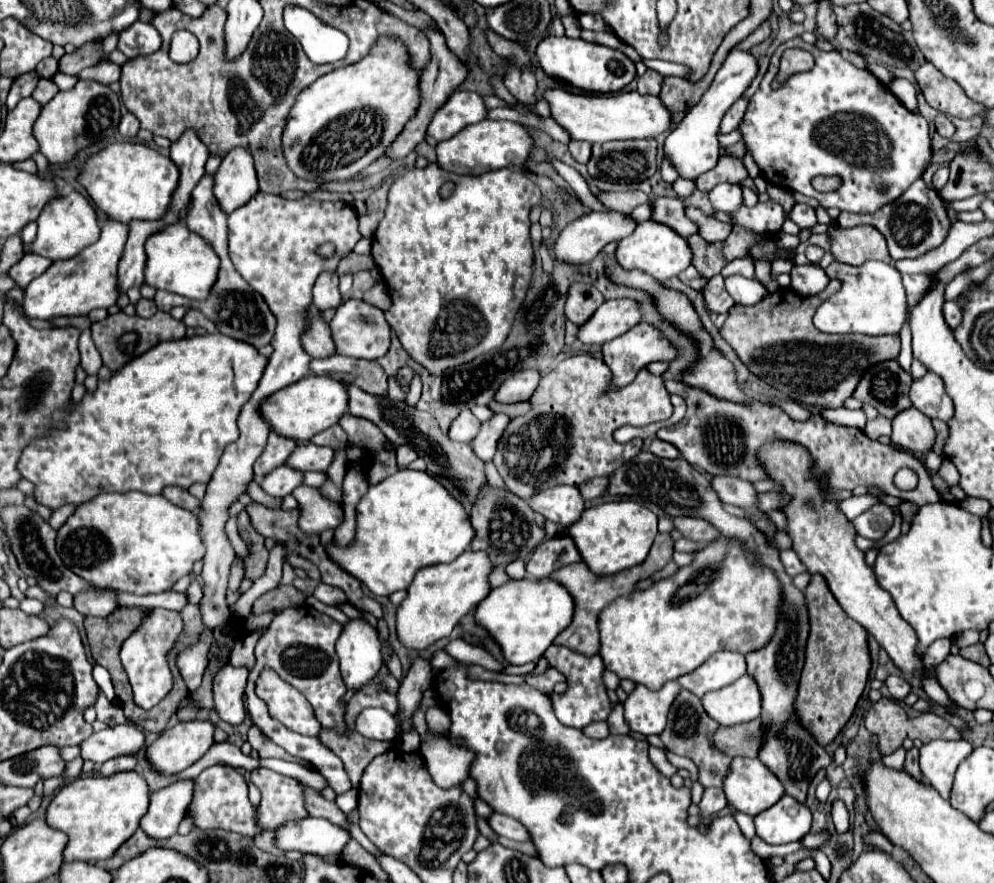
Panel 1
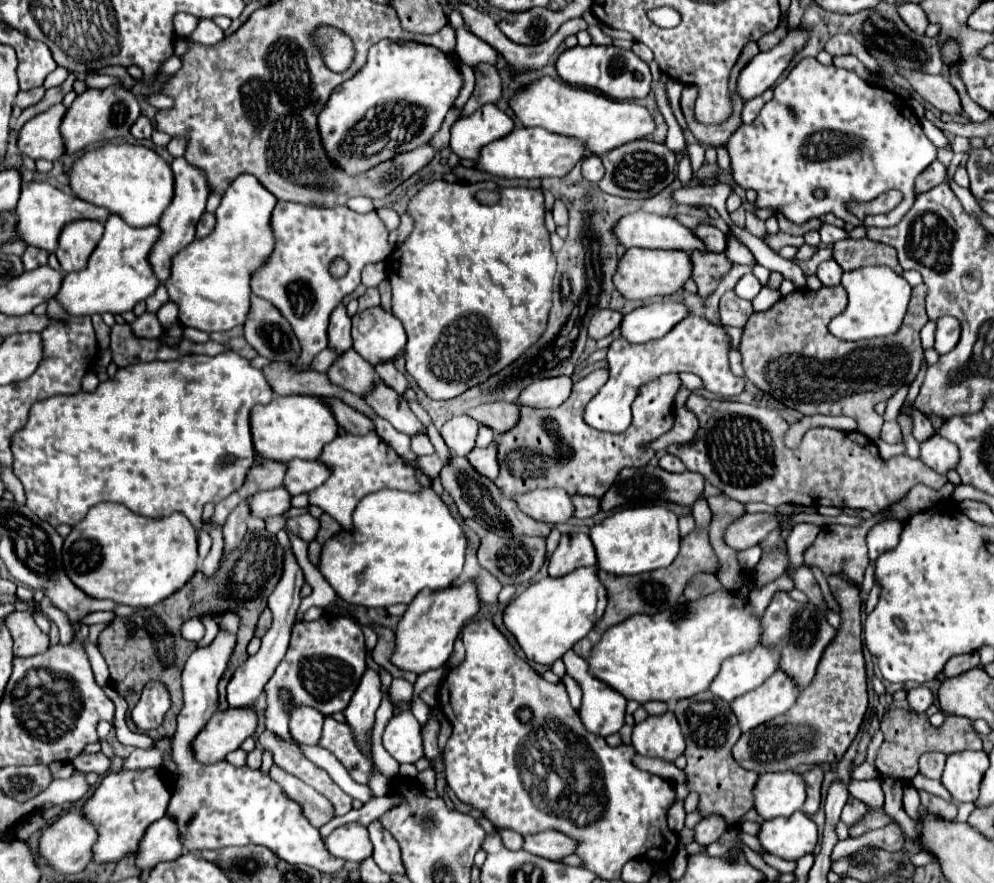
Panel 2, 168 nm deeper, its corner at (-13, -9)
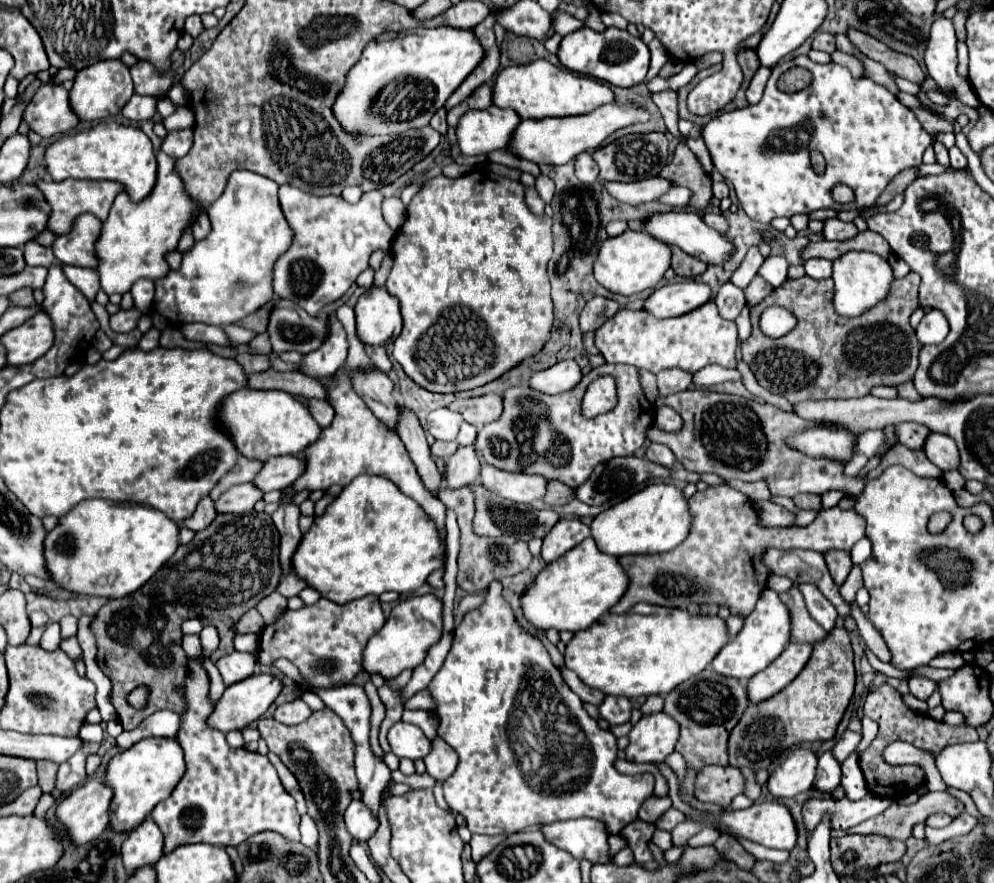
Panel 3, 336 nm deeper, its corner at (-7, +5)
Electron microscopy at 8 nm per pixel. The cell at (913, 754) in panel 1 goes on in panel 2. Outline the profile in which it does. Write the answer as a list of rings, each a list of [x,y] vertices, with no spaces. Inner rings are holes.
[[[920,792],[920,798],[922,798],[922,808],[924,808],[926,814],[932,814],[932,816],[938,816],[938,818],[944,818],[944,820],[954,820],[956,810],[958,810],[956,804],[946,802],[942,798],[934,798],[928,792]]]

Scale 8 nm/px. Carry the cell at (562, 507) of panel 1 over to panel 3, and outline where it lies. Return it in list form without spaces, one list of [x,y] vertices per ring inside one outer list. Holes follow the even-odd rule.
[[[484,462],[480,472],[480,482],[500,494],[502,498],[508,498],[518,504],[532,504],[536,500],[542,500],[546,496],[548,480],[544,476],[532,476],[532,474],[512,474],[504,470],[496,470],[494,466],[488,466]]]

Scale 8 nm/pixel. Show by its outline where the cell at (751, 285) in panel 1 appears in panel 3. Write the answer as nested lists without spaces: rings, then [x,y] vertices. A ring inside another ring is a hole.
[[[750,248],[748,254],[744,256],[742,264],[736,268],[736,272],[732,274],[730,280],[732,280],[738,288],[746,288],[746,286],[750,284],[750,280],[756,276],[756,272],[760,270],[762,262],[764,262],[764,258],[760,256],[758,248]]]

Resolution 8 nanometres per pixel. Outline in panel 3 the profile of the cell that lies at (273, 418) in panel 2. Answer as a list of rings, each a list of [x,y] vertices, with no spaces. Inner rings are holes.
[[[236,390],[236,394],[224,398],[220,406],[220,424],[232,432],[232,440],[240,454],[262,462],[278,454],[300,454],[304,446],[316,442],[322,432],[308,406],[282,390]]]

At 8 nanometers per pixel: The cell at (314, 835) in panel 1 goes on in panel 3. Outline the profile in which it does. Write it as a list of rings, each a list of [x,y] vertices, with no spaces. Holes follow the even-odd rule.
[[[360,800],[350,802],[350,806],[344,812],[344,824],[352,840],[356,842],[368,842],[378,828],[378,820],[372,818],[372,814],[368,814],[366,806]]]

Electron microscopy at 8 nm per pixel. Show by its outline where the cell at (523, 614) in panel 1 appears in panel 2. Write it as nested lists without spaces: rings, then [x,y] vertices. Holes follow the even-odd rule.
[[[598,566],[578,568],[570,572],[570,576],[544,578],[530,584],[506,606],[504,624],[516,636],[530,662],[552,664],[592,630],[592,626],[602,618],[606,604],[608,592],[598,580]]]

